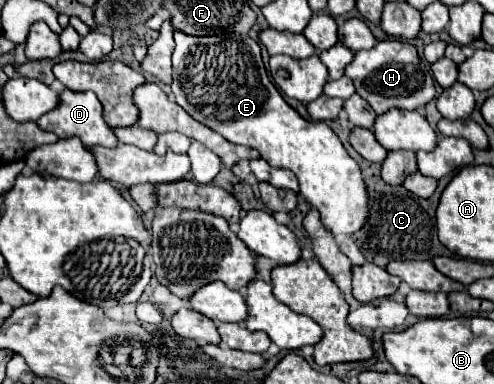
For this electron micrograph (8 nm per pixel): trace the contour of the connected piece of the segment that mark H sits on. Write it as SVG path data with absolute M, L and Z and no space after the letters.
M386 39L378 41L368 51L358 51L354 55L354 61L346 67L346 75L354 81L356 93L370 103L376 115L382 115L392 107L416 111L418 107L424 107L426 103L436 99L432 71L422 63L416 47L404 41Z

